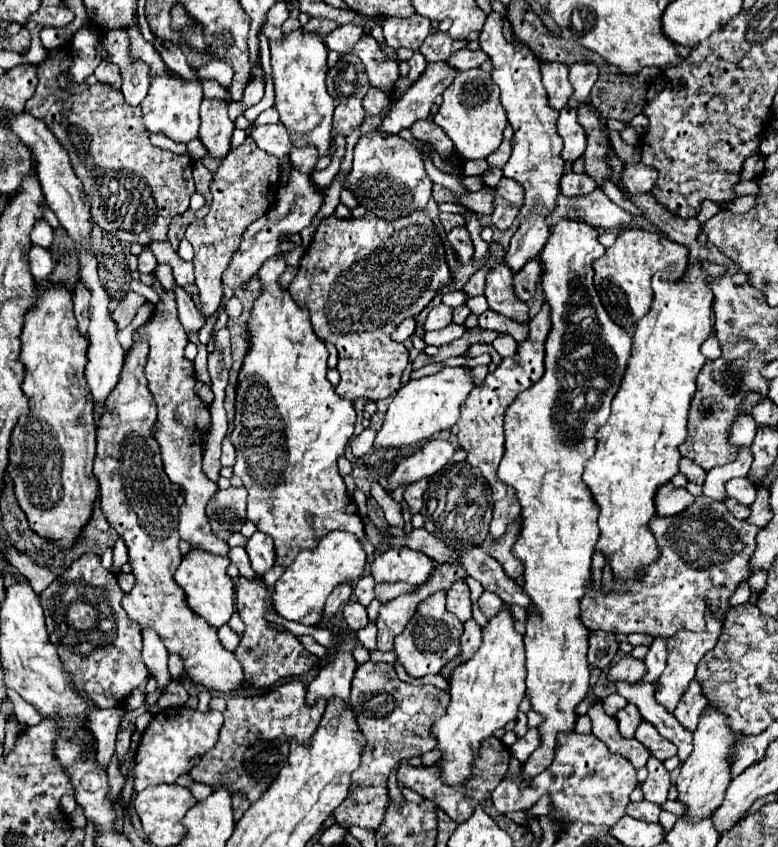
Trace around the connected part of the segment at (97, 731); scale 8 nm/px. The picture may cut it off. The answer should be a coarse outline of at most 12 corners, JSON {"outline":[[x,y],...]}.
{"outline":[[94,708],[84,724],[98,742],[96,762],[110,766],[124,710]]}

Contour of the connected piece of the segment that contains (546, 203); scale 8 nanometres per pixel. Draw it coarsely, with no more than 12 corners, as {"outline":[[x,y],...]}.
{"outline":[[492,12],[480,32],[514,128],[502,168],[524,206],[504,262],[540,256],[564,174],[540,60]]}

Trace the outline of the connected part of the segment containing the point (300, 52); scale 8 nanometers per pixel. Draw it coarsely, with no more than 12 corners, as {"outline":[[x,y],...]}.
{"outline":[[270,42],[274,108],[292,146],[330,154],[326,46]]}

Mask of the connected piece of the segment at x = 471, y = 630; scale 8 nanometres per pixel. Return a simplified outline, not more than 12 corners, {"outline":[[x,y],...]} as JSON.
{"outline":[[474,618],[464,624],[462,650],[440,674],[448,680],[460,662],[474,656],[482,642],[482,628]]}

